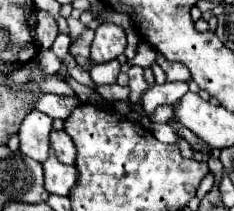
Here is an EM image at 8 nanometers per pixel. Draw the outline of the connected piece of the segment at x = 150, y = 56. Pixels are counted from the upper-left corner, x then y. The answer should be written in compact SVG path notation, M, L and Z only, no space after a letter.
M142 41L138 45L135 57L132 60L128 60L128 62L132 66L140 66L145 69L151 67L156 62L156 55L156 50Z

